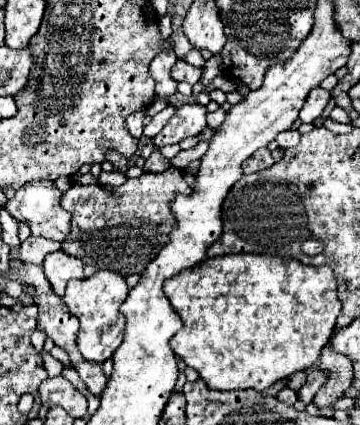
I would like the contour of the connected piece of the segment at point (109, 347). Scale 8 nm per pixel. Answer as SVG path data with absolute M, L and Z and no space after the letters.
M98 271L94 277L84 279L84 281L70 281L66 287L66 295L62 301L66 303L70 315L78 317L80 321L80 331L76 337L78 351L86 361L92 363L104 363L106 359L112 357L112 353L118 349L124 337L124 325L126 319L120 313L120 305L128 295L128 285L124 277L120 277L114 271Z

